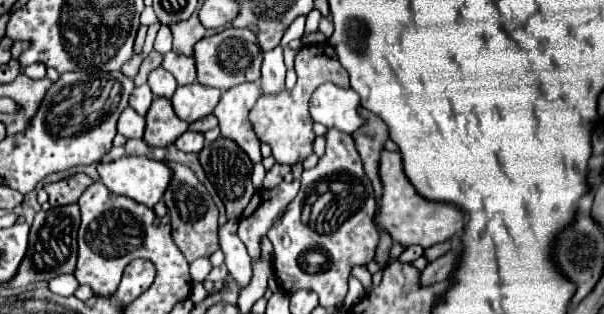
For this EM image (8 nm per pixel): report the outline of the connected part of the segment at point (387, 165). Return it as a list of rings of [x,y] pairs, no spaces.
[[[383,151],[381,165],[383,167],[379,167],[379,171],[381,171],[381,181],[383,181],[383,197],[381,197],[377,223],[389,231],[393,241],[397,241],[401,245],[433,247],[463,231],[465,213],[451,203],[435,203],[425,197],[421,199],[421,195],[415,191],[415,187],[409,183],[407,175],[403,171],[403,161],[401,161],[399,153]]]

